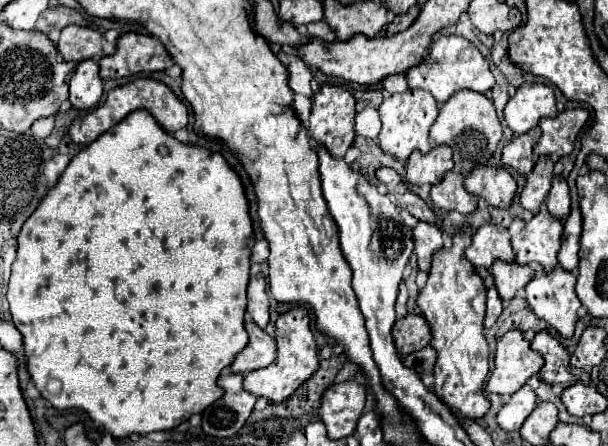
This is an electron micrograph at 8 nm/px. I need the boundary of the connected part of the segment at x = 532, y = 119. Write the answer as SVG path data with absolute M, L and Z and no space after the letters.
M524 82L504 108L504 120L514 136L536 128L540 118L556 116L554 90L546 84Z

